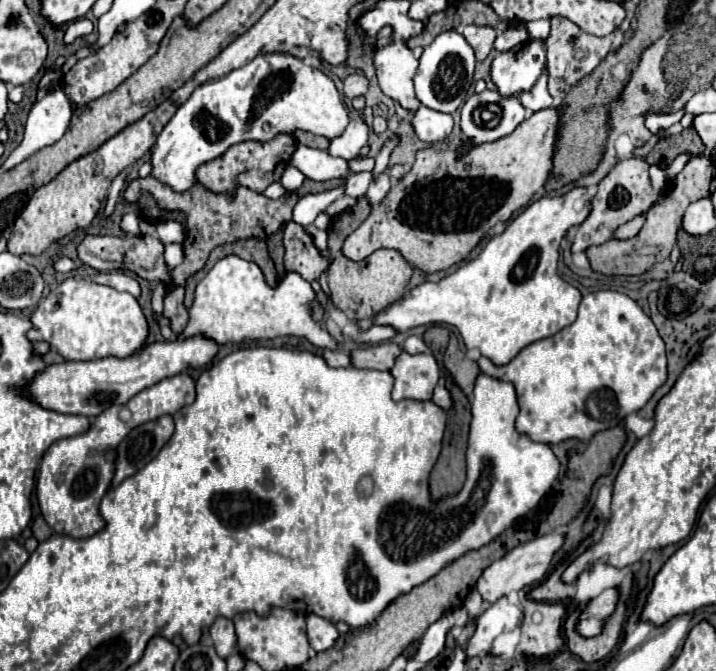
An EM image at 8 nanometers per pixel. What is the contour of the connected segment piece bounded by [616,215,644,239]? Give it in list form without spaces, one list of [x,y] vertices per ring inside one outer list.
[[[644,215],[628,221],[626,225],[622,225],[622,227],[616,231],[616,239],[630,239],[630,237],[634,237],[634,235],[640,231],[642,223],[644,223]]]

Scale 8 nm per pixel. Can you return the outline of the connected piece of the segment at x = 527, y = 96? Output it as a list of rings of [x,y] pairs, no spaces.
[[[542,71],[542,75],[538,77],[538,83],[534,83],[534,87],[530,91],[522,91],[520,101],[526,109],[540,111],[540,109],[554,105],[554,99],[550,97],[550,93],[546,89],[546,81],[548,81],[548,71]]]

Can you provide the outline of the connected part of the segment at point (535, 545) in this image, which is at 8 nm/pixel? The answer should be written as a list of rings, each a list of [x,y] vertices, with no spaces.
[[[558,531],[558,533],[550,533],[550,535],[542,535],[542,537],[536,537],[532,539],[530,543],[522,543],[518,547],[514,547],[514,551],[506,553],[502,559],[494,561],[484,573],[482,577],[478,579],[476,583],[476,589],[480,591],[482,599],[486,603],[494,603],[498,601],[502,595],[510,595],[512,591],[520,591],[524,589],[526,585],[534,585],[534,583],[540,583],[550,567],[550,559],[554,557],[554,553],[564,545],[566,541],[566,533],[564,531]]]

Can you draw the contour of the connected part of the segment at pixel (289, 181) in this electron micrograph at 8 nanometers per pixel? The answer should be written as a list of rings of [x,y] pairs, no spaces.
[[[288,165],[282,173],[281,182],[288,191],[298,191],[298,187],[304,183],[304,175],[296,173],[294,165]]]

